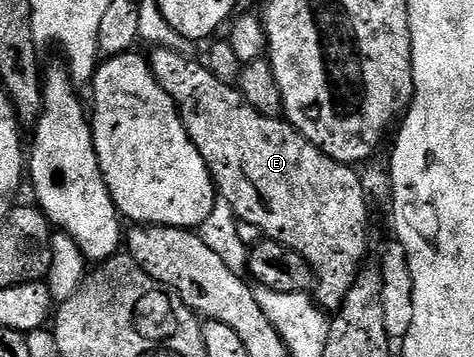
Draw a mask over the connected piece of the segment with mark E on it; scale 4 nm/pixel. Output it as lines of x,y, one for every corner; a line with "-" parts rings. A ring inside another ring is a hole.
154,47
151,52
149,52
148,58
152,73
156,77
156,81
160,81
160,89
164,89
164,93
168,93
168,97
172,97
172,101
177,105
178,111
186,123
188,137
196,145
200,157
204,157
204,161
210,170
210,176
214,178
217,194
224,201
228,201
228,205
232,205
235,215
245,226
247,223
248,226
263,231
266,234
263,236
267,240
279,243
296,253
300,253
300,257
304,257
310,262
316,280
316,302
318,306
327,313
337,312
338,307
344,301
344,297
348,297
348,291
354,287
354,283
358,280
358,272
364,266
362,258
366,255
366,222
370,219
370,207
366,204
366,191
362,188
362,179
354,172
357,170
353,166
337,163
332,157
325,155
320,148
309,143
295,127
291,127
289,123
281,118
270,119
264,113
252,109
252,105
248,105
248,101
244,101
244,97
238,91
237,86
212,77
212,73
207,69
205,62
198,60
197,63
194,59
185,59
185,54
182,51
173,51
171,47

